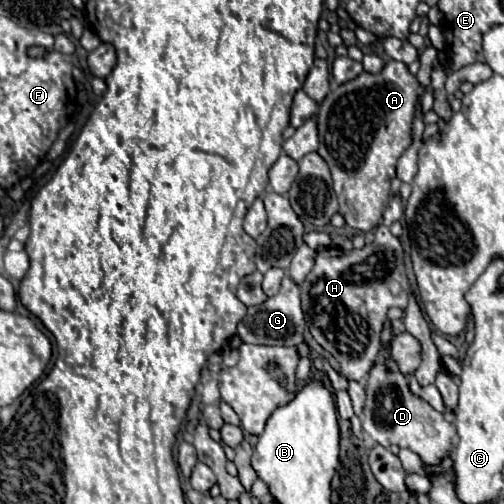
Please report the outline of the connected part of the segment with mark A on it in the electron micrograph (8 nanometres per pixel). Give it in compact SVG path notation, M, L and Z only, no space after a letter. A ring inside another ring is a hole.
M387 60L381 72L361 72L357 78L331 90L319 106L319 154L329 164L339 212L345 222L361 232L379 226L391 198L389 184L395 178L399 156L411 146L415 106L425 88L397 60Z

